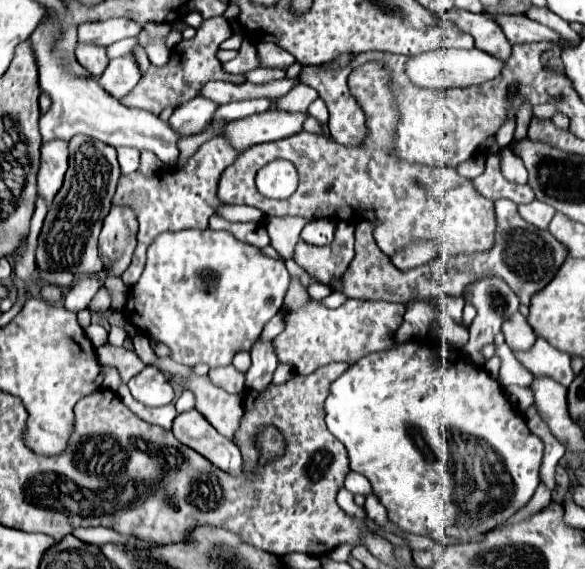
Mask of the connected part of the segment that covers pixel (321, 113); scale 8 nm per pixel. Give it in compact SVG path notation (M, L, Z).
M318 98L318 100L314 100L314 102L310 104L308 114L310 114L310 116L314 116L322 126L328 122L328 108L326 108L326 104L324 104L320 98Z

